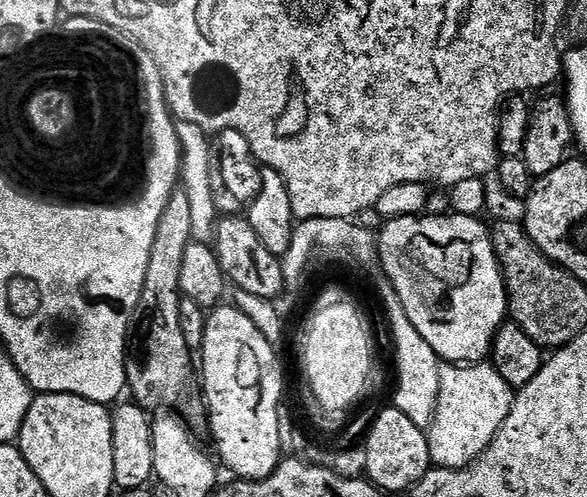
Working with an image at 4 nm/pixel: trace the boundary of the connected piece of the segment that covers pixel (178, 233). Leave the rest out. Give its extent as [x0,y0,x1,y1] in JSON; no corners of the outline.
[127,190,208,433]

